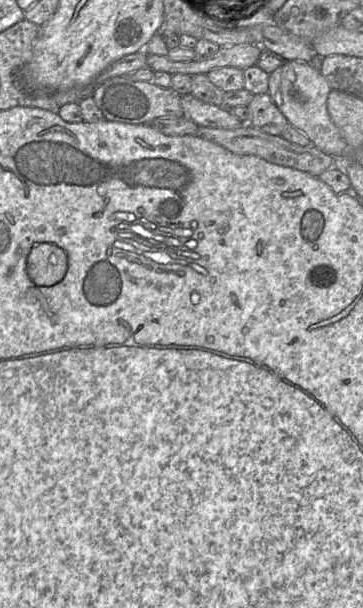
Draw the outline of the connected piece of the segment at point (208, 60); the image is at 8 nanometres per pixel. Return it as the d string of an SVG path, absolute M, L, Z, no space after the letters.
M239 44L231 47L220 47L216 53L198 57L190 62L172 61L167 55L147 54L147 67L154 72L165 71L171 75L176 73L207 74L220 67L236 67L245 70L256 65L263 51L263 48L256 44Z

